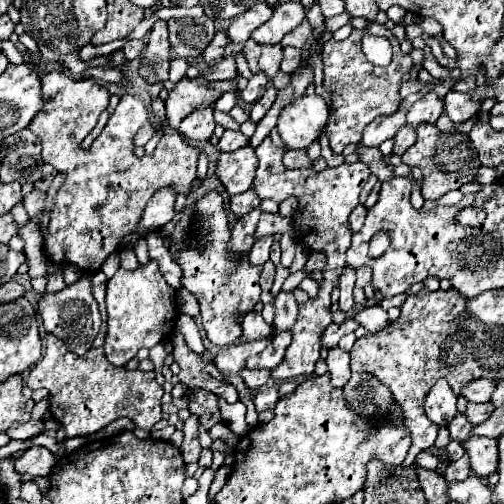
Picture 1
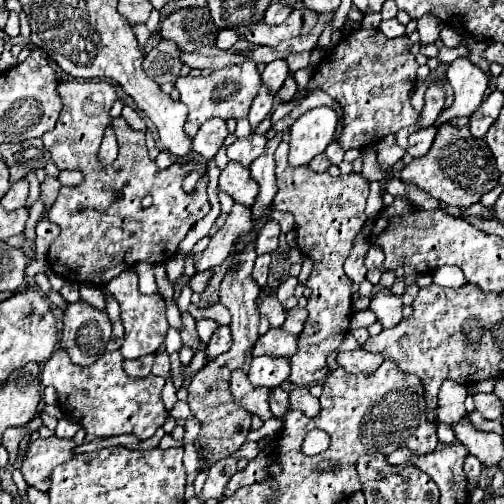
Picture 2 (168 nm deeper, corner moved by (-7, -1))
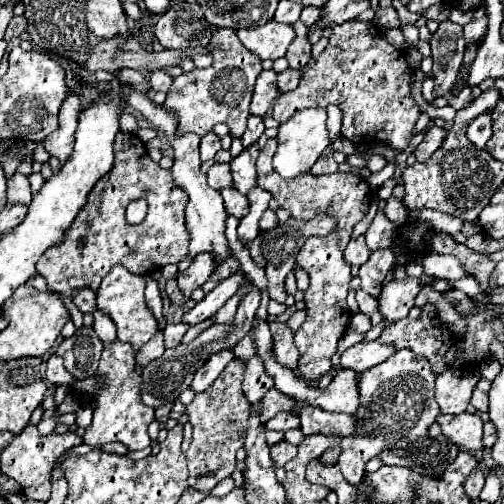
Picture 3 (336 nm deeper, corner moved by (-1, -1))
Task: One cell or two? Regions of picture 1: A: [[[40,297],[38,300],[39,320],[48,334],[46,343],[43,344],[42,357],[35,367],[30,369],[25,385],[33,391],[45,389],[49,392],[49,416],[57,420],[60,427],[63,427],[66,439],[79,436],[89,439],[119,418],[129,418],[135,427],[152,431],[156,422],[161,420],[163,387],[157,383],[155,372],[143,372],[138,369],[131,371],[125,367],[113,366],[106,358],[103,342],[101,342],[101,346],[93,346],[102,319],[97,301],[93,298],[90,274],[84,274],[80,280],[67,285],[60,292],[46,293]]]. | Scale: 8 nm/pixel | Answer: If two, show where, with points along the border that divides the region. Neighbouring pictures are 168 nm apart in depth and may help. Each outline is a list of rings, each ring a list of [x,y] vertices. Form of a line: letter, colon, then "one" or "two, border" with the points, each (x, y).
A: two, border (48, 334), (56, 335), (72, 353), (78, 355), (84, 354), (93, 346)

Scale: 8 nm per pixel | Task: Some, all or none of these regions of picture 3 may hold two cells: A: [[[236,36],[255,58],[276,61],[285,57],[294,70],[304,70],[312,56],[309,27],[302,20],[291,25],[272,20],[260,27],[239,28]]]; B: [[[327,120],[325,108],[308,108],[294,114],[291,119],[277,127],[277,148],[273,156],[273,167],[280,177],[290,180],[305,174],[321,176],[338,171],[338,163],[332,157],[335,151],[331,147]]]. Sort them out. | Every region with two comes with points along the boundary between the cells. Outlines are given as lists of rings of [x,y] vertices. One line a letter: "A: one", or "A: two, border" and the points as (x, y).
A: two, border (292, 24), (295, 37), (287, 47), (285, 56)
B: two, border (330, 146), (319, 155), (309, 173)

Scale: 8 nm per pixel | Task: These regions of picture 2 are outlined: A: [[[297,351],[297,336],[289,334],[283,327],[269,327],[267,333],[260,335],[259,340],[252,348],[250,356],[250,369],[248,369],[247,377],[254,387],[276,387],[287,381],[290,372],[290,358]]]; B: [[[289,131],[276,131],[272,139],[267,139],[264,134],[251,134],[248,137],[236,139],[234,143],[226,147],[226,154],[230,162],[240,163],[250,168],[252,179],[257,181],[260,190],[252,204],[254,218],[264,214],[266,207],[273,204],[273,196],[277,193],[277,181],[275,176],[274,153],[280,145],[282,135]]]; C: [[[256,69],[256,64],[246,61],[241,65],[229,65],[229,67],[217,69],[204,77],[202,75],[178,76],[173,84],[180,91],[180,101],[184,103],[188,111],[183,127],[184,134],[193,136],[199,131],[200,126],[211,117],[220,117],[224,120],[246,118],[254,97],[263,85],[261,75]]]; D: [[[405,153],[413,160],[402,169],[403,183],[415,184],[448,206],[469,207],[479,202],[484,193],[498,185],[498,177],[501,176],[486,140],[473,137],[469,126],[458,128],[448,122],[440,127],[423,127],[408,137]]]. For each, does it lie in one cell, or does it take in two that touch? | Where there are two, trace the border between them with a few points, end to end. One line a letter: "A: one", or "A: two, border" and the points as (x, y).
A: two, border (252, 358), (267, 354), (273, 356), (282, 355), (288, 358)
B: two, border (267, 139), (261, 153), (249, 166)
C: one
D: two, border (437, 127), (429, 149), (422, 156), (413, 158)

